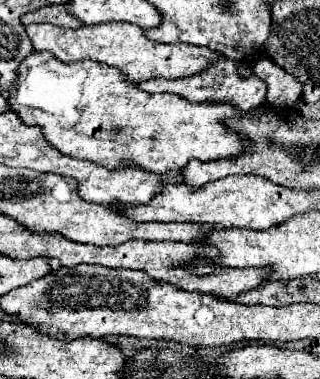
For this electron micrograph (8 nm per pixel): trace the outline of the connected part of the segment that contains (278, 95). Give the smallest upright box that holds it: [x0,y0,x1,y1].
[253,57,303,107]

